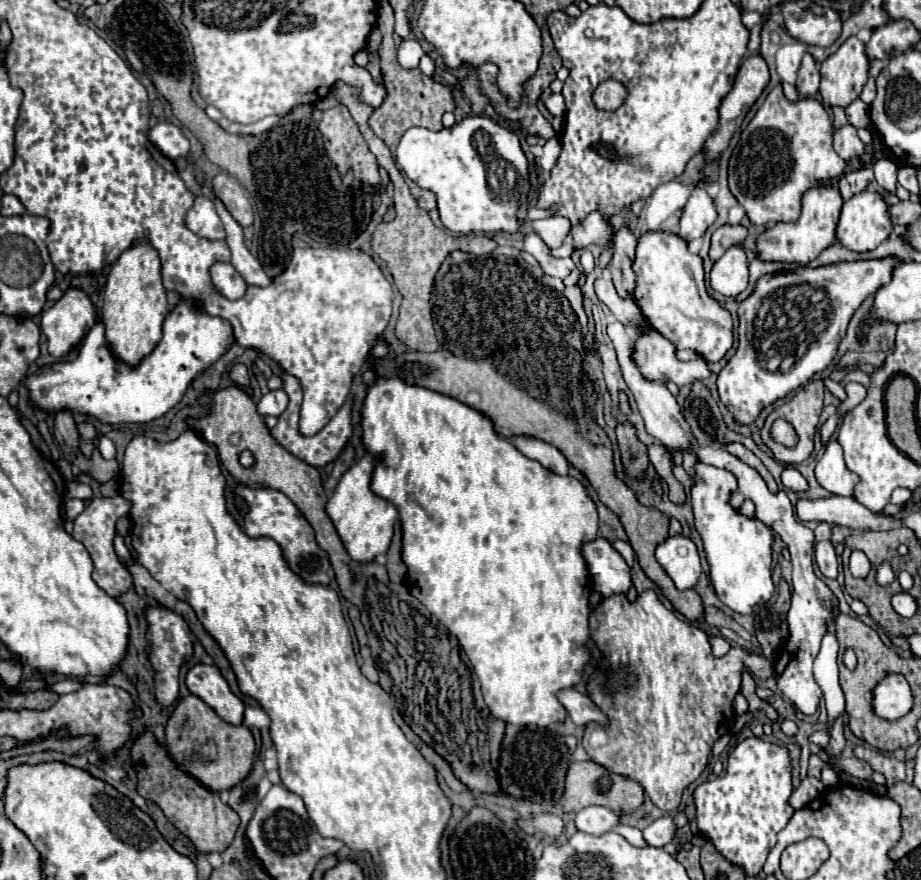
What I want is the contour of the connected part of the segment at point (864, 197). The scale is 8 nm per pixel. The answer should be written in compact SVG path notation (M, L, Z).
M861 191L843 203L835 239L851 251L865 253L883 243L891 229L883 197L873 191Z

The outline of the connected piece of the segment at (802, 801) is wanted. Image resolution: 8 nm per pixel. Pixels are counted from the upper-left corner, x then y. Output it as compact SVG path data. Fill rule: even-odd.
M805 777L805 779L801 781L801 785L793 791L789 803L791 803L795 809L803 809L803 807L807 807L815 797L819 797L823 791L825 791L825 785L823 785L817 777Z

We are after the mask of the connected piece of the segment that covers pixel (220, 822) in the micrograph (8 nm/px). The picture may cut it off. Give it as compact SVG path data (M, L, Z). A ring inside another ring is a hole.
M151 733L139 737L133 745L133 759L141 761L143 765L137 771L139 785L137 791L141 797L151 799L161 807L165 817L179 829L185 837L193 841L199 853L223 853L227 845L231 845L235 831L239 827L239 815L225 803L221 803L217 793L211 793L195 779L187 777L177 769L177 765L169 759L165 747L159 747Z

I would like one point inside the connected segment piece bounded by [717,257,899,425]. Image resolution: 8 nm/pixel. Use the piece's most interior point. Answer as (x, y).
(789, 329)

